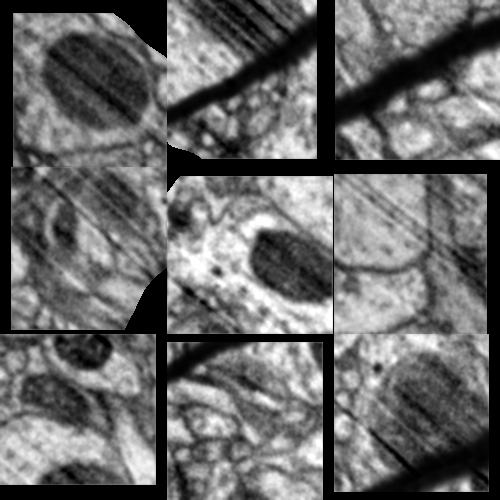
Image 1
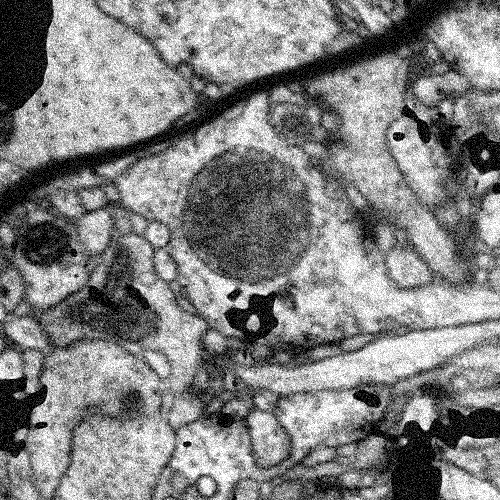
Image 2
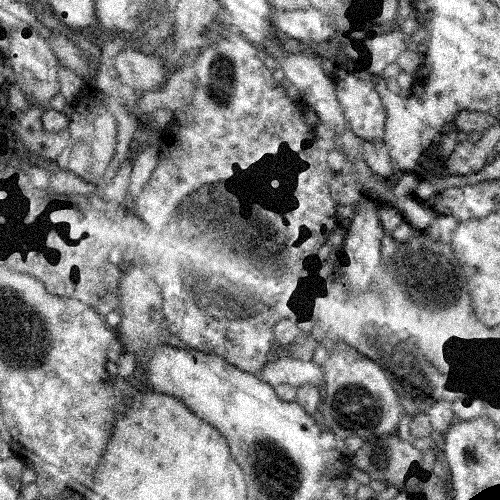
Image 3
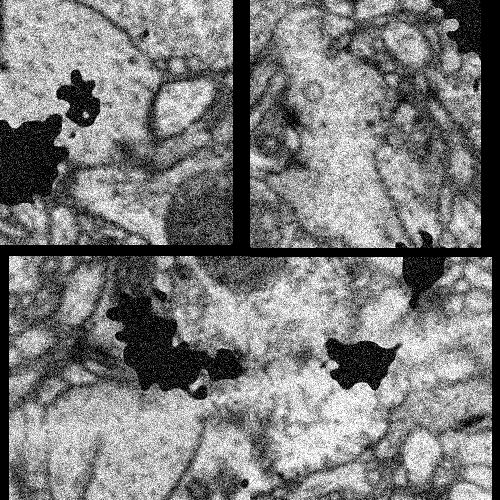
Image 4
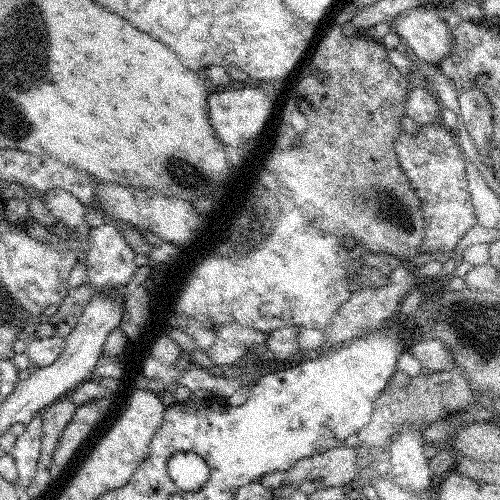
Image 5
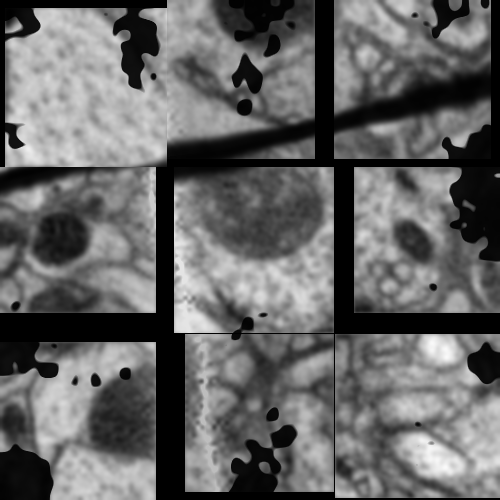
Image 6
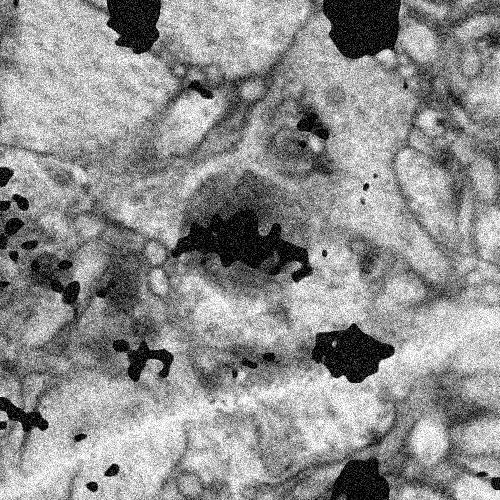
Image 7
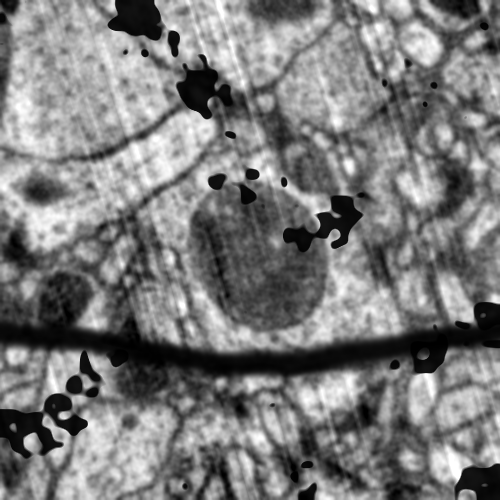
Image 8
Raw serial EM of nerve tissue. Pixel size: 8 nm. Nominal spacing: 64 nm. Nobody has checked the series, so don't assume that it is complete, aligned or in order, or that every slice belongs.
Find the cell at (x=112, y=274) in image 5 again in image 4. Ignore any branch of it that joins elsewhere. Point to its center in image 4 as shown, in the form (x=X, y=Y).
(x=64, y=231)

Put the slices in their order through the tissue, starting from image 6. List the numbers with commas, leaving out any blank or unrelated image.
6, 1, 3, 8, 2, 7, 4, 5

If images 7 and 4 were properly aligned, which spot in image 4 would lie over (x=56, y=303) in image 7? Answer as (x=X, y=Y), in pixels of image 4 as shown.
(x=63, y=308)

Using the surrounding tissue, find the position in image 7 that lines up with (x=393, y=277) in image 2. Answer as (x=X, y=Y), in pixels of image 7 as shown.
(x=390, y=293)

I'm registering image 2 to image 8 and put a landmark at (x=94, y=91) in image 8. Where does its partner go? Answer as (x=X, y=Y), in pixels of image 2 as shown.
(x=103, y=96)

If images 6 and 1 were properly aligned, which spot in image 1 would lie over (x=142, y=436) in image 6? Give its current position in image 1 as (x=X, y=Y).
(x=237, y=31)

